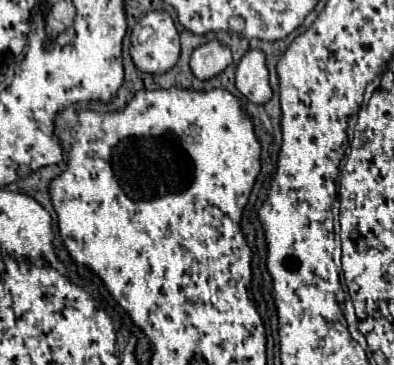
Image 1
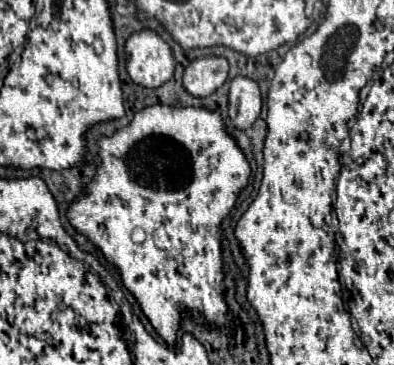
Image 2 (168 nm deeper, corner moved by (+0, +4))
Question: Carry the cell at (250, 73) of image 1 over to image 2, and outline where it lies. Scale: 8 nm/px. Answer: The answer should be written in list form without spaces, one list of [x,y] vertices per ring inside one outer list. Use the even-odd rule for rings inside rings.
[[[237,76],[229,88],[229,120],[239,130],[249,130],[261,112],[261,90],[257,82]]]

